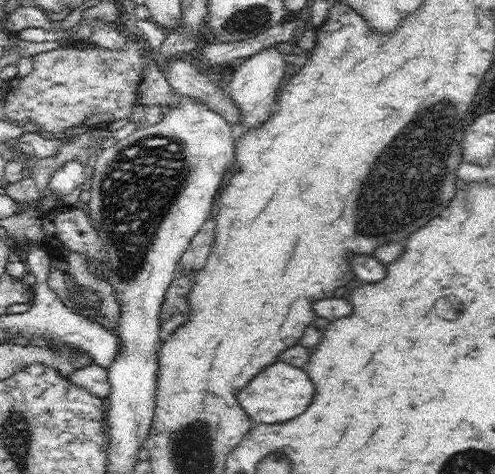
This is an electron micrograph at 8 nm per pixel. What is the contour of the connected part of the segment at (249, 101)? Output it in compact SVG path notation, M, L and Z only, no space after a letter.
M275 46L249 56L239 67L232 70L233 79L226 85L226 88L230 91L230 97L237 105L240 116L242 116L243 126L237 131L244 133L251 128L255 128L256 125L263 124L275 111L277 107L276 99L279 95L277 88L279 88L279 82L285 76L285 65L283 54Z

